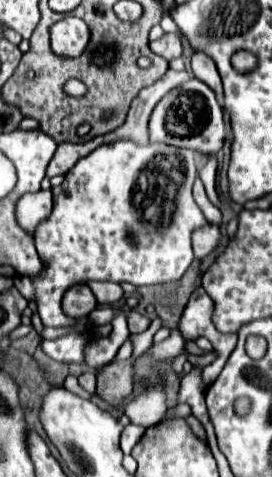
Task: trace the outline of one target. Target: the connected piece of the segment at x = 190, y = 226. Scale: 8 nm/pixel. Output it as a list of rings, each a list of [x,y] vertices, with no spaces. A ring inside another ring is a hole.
[[[117,141],[97,147],[93,153],[75,163],[75,167],[65,175],[65,181],[53,189],[53,213],[45,223],[39,225],[35,233],[35,245],[43,263],[43,271],[39,279],[33,281],[33,287],[45,327],[67,327],[75,323],[75,319],[63,315],[61,311],[61,297],[71,285],[87,281],[127,281],[135,287],[141,287],[181,279],[193,261],[191,233],[205,225],[205,217],[191,195],[201,161],[203,155],[189,149],[177,149],[159,143],[137,147],[131,141]],[[129,231],[139,237],[137,245],[127,241]]]

